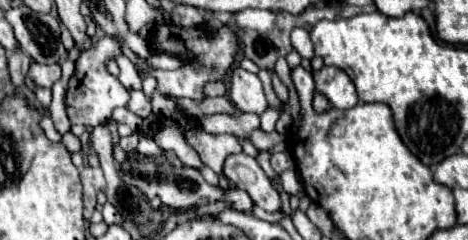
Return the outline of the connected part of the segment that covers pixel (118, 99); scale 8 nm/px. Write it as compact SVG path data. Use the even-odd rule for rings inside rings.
M103 37L89 51L83 51L79 55L79 59L75 61L75 71L73 71L71 79L69 79L67 95L65 95L67 115L69 115L69 105L77 105L77 117L69 117L71 123L97 127L97 125L103 125L103 123L107 123L111 119L113 109L127 105L129 91L119 83L117 77L113 77L107 71L107 65L105 65L105 61L113 59L119 53L121 53L121 49L119 49L117 41L109 39L109 37Z

